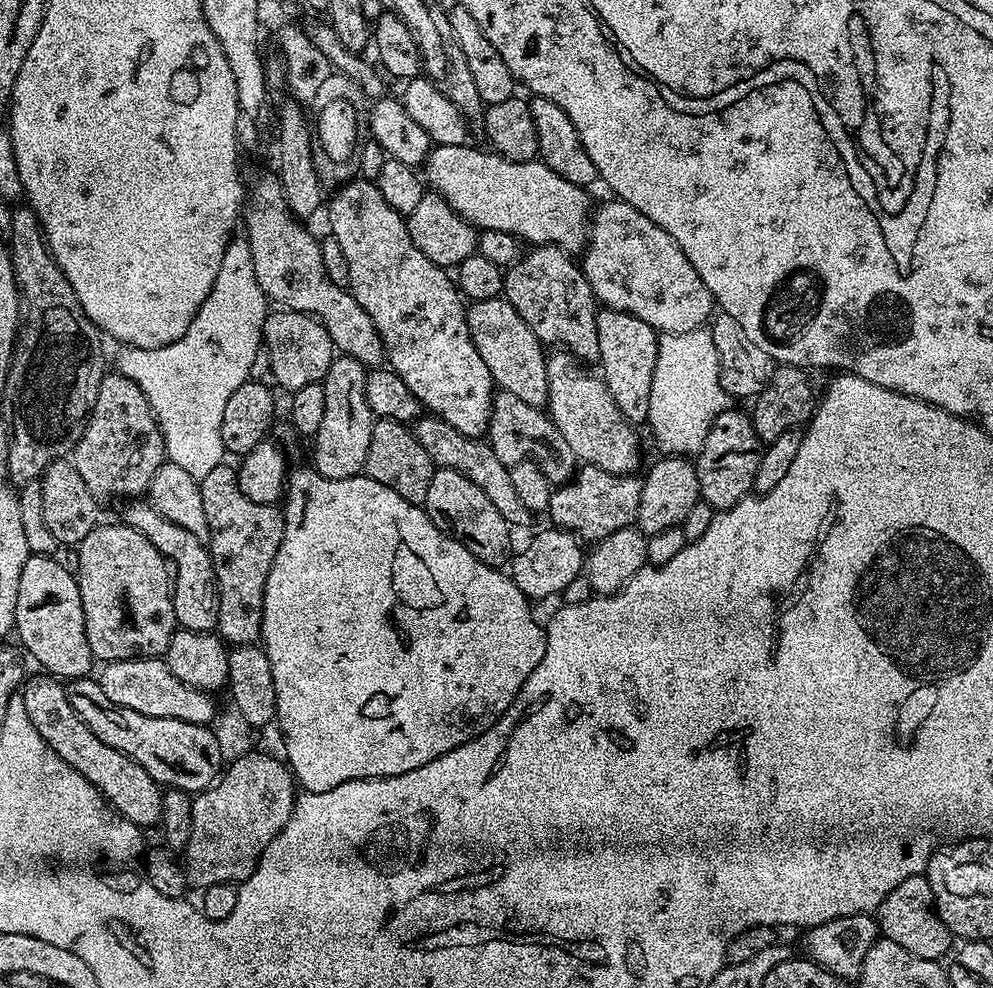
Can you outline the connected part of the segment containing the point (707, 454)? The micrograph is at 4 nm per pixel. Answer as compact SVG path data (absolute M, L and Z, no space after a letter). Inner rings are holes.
M725 410L716 415L712 429L702 437L701 446L694 456L701 501L712 510L733 508L740 500L753 491L758 462L762 451L762 441L752 425L752 417L747 411Z

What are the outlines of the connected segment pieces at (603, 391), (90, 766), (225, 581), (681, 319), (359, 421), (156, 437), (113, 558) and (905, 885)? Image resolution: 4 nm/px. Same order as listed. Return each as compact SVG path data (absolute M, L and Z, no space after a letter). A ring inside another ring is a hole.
M567 350L553 352L556 353L548 356L550 390L546 411L554 426L558 426L562 438L566 438L581 465L593 464L619 476L633 475L640 464L637 429L624 417L622 410L618 410L614 398L610 398L610 390L595 371L587 372L584 369L587 367Z
M47 674L29 675L22 685L22 695L26 706L26 718L34 722L34 730L42 734L46 746L69 764L82 778L86 778L105 801L119 815L135 824L141 830L159 825L162 810L162 788L157 784L138 762L131 760L126 754L114 750L114 746L106 746L102 738L97 738L94 730L74 714L74 706L70 706L67 687L57 677Z
M225 462L214 466L210 474L200 481L202 494L202 510L206 514L208 534L206 547L212 556L214 574L218 582L218 622L216 628L219 635L229 645L256 644L260 638L262 626L262 602L266 590L266 578L270 574L270 566L274 566L274 554L278 554L278 546L284 537L284 514L277 505L250 502L246 494L238 486L236 468Z
M608 198L600 209L590 216L590 239L583 249L582 267L584 277L590 282L592 293L603 307L613 308L626 314L634 314L634 318L642 318L649 326L660 334L682 334L695 328L707 325L714 312L714 301L710 290L706 290L706 282L698 278L698 270L690 266L690 258L682 254L678 242L662 230L646 214L634 210L624 200Z
M340 354L333 359L330 370L326 370L322 383L326 394L326 410L322 413L322 423L319 424L315 436L310 440L312 444L311 467L315 468L320 476L331 480L361 475L366 462L366 454L370 450L370 434L374 423L372 411L368 405L368 372L359 360Z
M119 374L105 375L103 382L98 386L98 396L92 407L92 412L88 416L88 421L84 424L84 432L80 435L80 441L70 453L70 459L75 464L78 474L82 474L82 482L86 482L86 486L92 491L92 495L97 501L112 500L115 496L132 496L128 498L140 498L145 495L150 486L150 482L154 478L154 474L158 474L158 470L166 462L166 453L164 450L164 435L160 432L160 428L156 425L156 418L152 415L150 406L146 402L146 398L142 394L142 390L130 378Z
M97 523L96 528L90 530L90 534L86 534L84 541L75 549L74 575L82 598L86 638L90 642L93 657L100 662L163 657L173 632L178 628L172 601L170 565L163 554L129 524L104 523Z
M924 874L906 878L906 882L898 882L898 886L886 894L878 909L878 932L883 939L898 942L902 950L910 950L910 954L937 962L949 955L953 947L951 944L954 943L952 933L936 912L934 894L930 890L928 877Z

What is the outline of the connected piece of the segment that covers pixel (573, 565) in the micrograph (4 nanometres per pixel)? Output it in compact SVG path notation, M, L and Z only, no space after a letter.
M547 527L534 533L532 541L510 560L510 575L514 586L518 586L518 590L522 590L522 594L532 602L544 600L547 596L559 597L566 586L570 586L570 582L581 575L586 564L586 548L577 537L565 528Z

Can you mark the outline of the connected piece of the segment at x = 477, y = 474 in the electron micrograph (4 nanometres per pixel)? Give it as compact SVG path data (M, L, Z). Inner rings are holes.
M431 414L421 415L415 421L414 433L422 450L430 454L436 468L453 468L458 470L458 474L466 474L466 478L470 478L470 482L474 482L474 486L478 486L478 490L482 490L482 494L486 494L486 498L494 502L498 514L506 518L508 525L519 529L518 527L524 528L534 520L534 513L522 506L522 498L518 498L518 490L514 490L514 482L510 482L509 465L498 462L498 454L494 454L491 444L475 436L466 436L454 430L454 426L450 426L440 417Z

